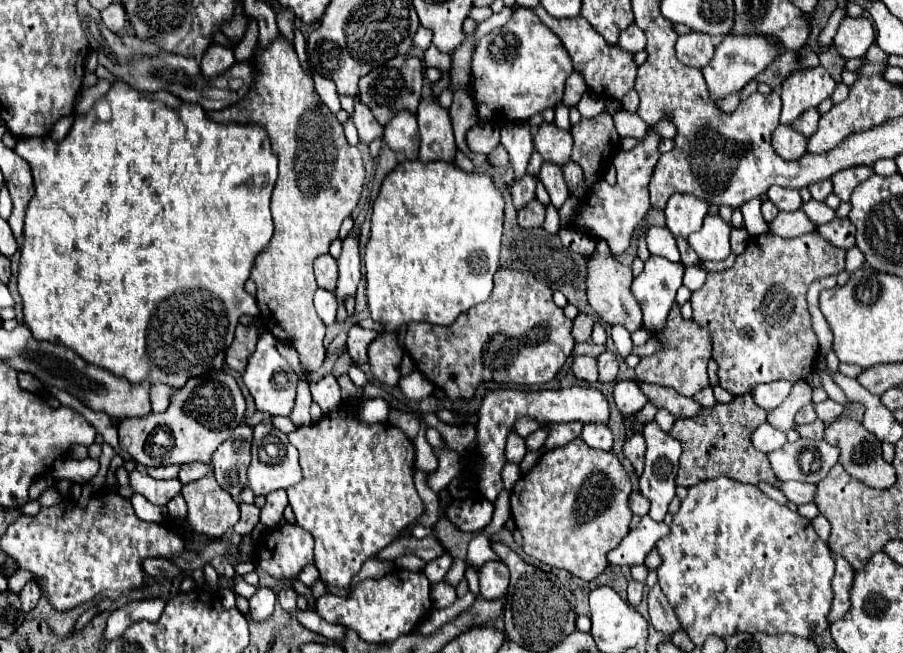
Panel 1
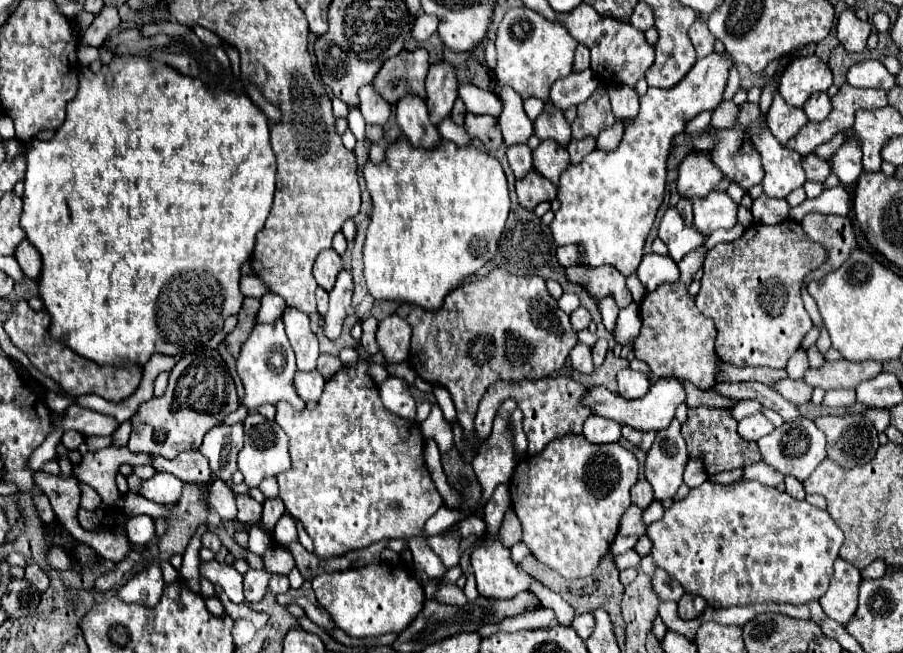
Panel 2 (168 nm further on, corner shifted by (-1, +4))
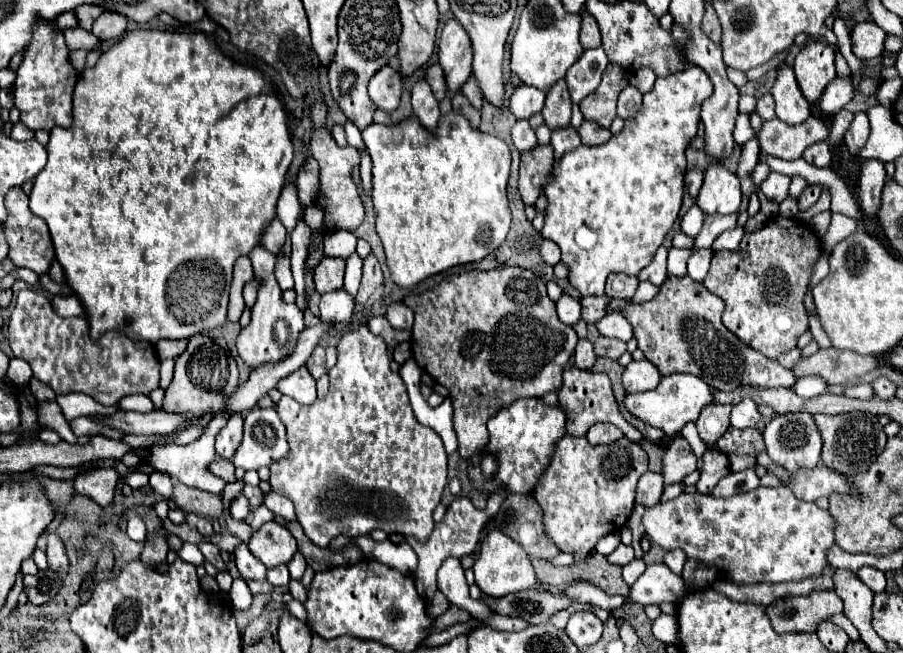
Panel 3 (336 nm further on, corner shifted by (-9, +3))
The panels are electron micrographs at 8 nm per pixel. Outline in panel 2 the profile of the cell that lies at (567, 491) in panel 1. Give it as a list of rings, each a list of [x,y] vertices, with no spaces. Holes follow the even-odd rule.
[[[565,435],[553,439],[539,455],[519,461],[509,481],[511,505],[523,525],[523,543],[531,549],[535,559],[559,571],[565,579],[593,575],[601,557],[609,553],[609,547],[619,531],[619,521],[631,505],[629,489],[637,481],[637,473],[639,463],[635,455],[619,443],[595,445],[589,443],[585,435]]]

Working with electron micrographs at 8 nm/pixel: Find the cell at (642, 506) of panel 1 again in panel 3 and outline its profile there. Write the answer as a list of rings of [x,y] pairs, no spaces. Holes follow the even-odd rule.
[[[645,472],[637,484],[637,504],[653,506],[659,502],[663,494],[663,474],[659,472]]]

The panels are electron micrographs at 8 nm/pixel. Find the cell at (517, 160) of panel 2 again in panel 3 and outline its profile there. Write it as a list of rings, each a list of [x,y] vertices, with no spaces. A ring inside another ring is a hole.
[[[517,120],[513,130],[511,130],[511,136],[513,136],[513,144],[517,146],[519,152],[525,152],[529,148],[533,148],[533,144],[537,144],[537,138],[535,138],[535,130],[529,126],[529,120]]]

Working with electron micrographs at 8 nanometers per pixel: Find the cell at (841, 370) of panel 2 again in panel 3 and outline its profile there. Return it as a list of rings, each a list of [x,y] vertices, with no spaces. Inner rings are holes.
[[[819,348],[813,356],[801,358],[793,368],[795,376],[817,374],[831,384],[841,384],[855,376],[863,376],[865,372],[877,368],[879,362],[871,356],[861,356],[857,352],[831,348]]]

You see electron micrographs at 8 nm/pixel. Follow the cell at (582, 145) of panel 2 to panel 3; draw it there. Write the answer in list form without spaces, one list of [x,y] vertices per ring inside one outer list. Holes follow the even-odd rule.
[[[585,120],[585,122],[581,124],[581,128],[579,128],[579,136],[581,136],[581,142],[583,142],[583,144],[593,146],[593,144],[603,144],[603,142],[607,142],[607,140],[611,138],[611,130],[609,130],[609,128],[601,128],[599,124],[595,124],[595,122],[591,122],[591,120]]]

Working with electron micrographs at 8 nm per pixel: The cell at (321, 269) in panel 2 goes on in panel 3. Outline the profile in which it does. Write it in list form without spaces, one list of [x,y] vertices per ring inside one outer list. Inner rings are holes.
[[[325,256],[319,266],[315,268],[315,288],[319,294],[331,292],[333,288],[343,286],[343,272],[345,272],[345,260],[343,258],[331,258]]]

